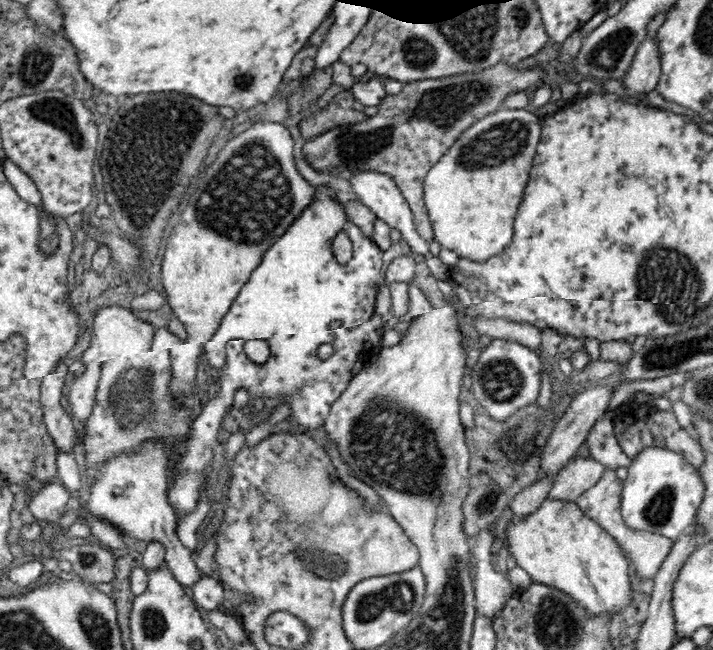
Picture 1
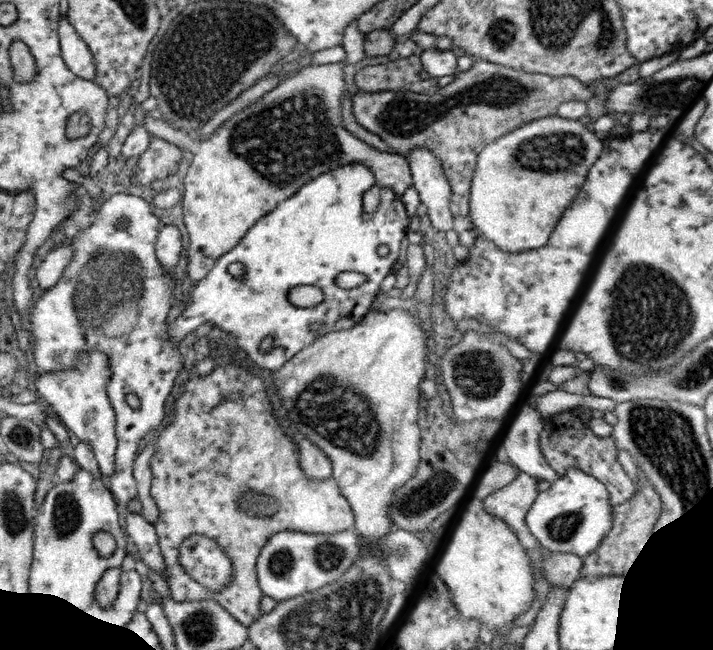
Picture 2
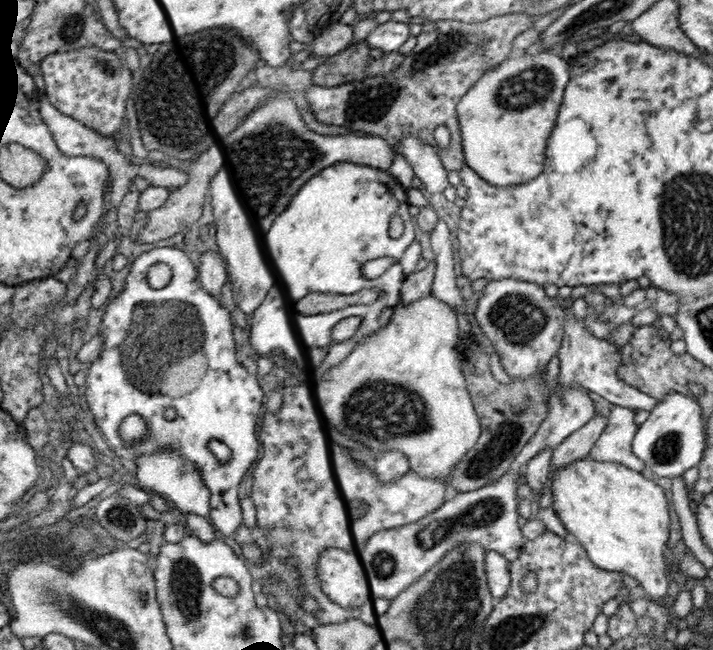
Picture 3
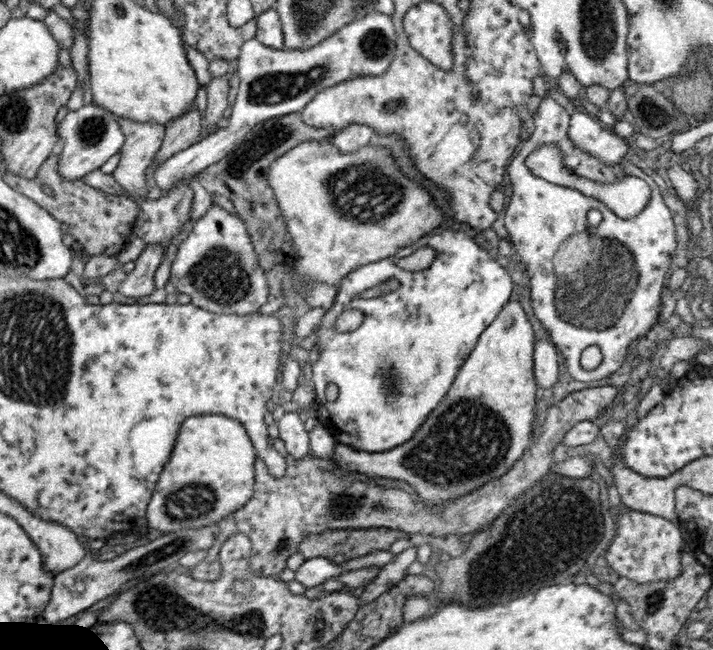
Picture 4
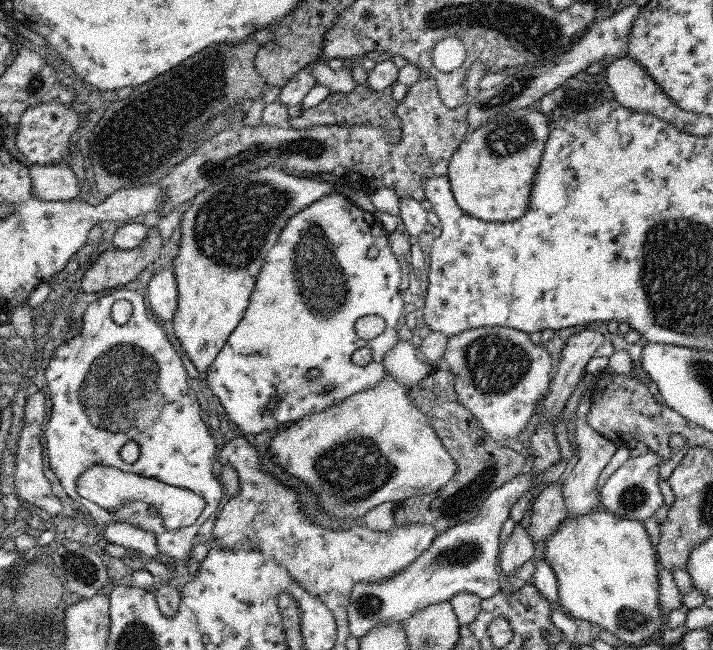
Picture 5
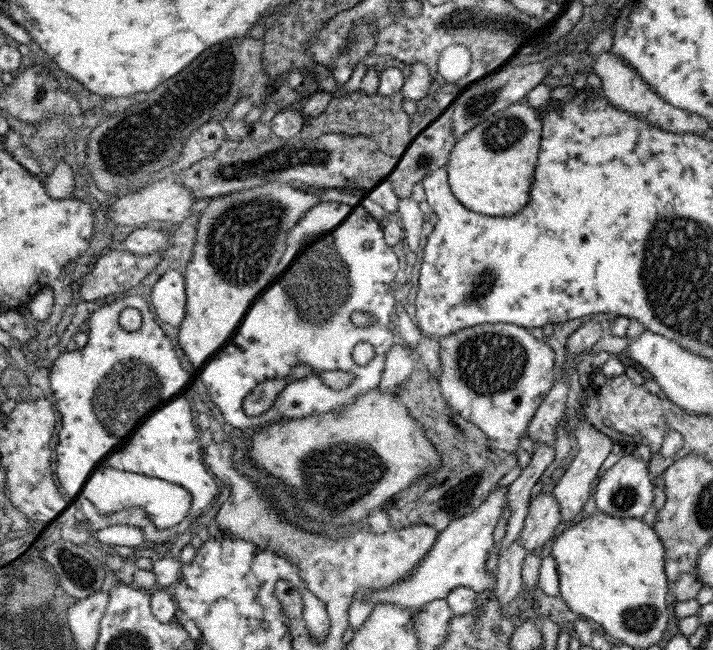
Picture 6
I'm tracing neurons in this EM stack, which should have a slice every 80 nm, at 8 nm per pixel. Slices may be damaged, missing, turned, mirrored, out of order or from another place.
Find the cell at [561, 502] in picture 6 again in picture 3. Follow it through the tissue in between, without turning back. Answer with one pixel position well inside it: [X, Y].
[614, 445]

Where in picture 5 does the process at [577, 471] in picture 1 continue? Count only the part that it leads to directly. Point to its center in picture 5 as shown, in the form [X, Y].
[548, 511]

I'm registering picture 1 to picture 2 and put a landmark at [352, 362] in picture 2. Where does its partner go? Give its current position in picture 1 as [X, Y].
[383, 402]

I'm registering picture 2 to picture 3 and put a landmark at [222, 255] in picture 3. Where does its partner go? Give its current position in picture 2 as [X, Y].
[182, 220]

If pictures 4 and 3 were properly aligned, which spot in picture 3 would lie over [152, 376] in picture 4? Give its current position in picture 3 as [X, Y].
[578, 213]

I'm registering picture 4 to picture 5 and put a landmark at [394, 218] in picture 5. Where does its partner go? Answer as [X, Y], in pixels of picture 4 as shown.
[309, 428]

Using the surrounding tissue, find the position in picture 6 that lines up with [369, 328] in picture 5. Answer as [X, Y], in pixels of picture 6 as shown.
[363, 322]

